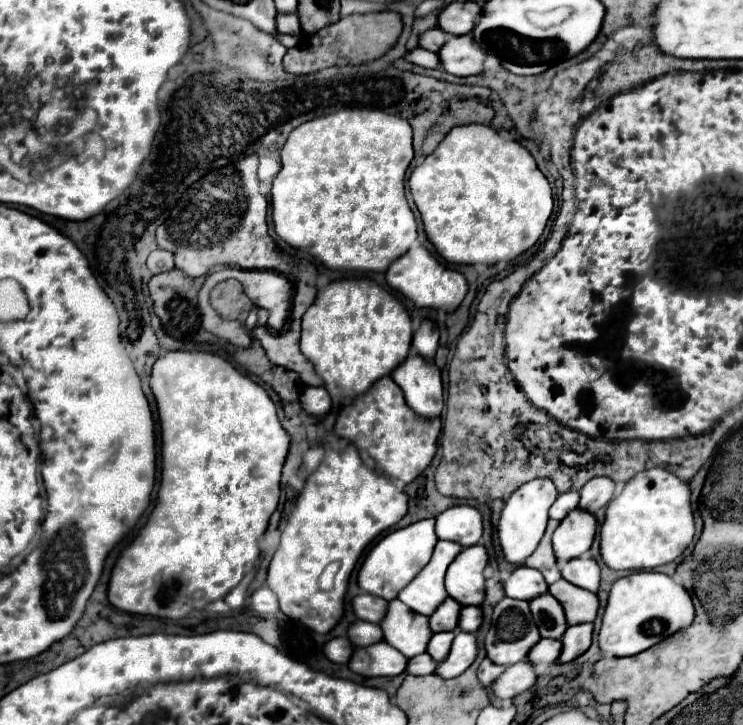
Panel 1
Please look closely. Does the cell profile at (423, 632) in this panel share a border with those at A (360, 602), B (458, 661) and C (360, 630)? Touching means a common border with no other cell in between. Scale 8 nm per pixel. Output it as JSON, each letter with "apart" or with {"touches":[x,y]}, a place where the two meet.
{"A":{"touches":[385,613]},"B":"apart","C":{"touches":[381,631]}}

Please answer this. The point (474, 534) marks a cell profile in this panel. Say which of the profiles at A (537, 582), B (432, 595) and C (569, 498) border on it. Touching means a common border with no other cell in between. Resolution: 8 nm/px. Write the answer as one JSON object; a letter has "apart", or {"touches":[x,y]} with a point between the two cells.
{"A":"apart","B":{"touches":[453,541]},"C":"apart"}

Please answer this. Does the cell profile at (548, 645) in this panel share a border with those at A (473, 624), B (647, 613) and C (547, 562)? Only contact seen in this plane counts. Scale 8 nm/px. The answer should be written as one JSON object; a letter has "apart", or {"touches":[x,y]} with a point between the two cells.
{"A":"apart","B":"apart","C":"apart"}

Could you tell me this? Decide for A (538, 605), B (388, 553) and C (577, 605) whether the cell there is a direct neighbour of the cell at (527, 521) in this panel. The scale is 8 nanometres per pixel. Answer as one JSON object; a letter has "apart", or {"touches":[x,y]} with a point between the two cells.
{"A":"apart","B":"apart","C":"apart"}

